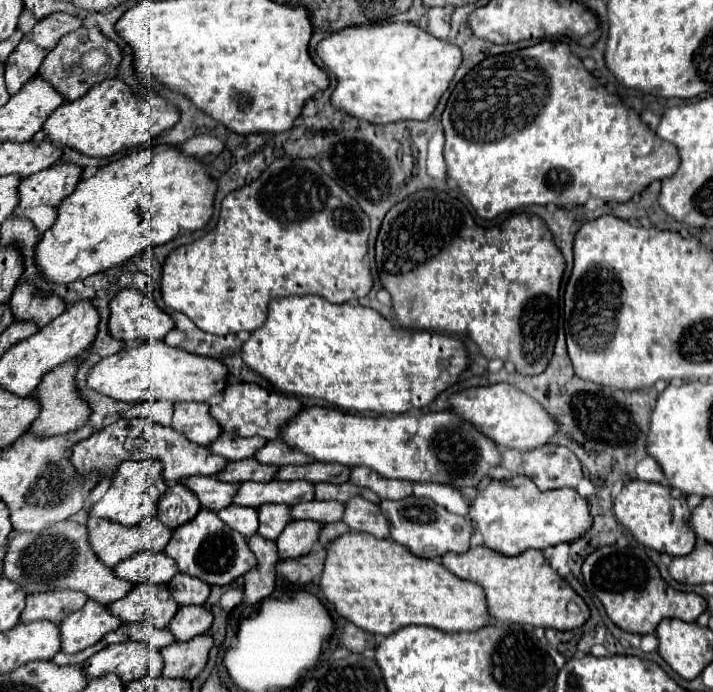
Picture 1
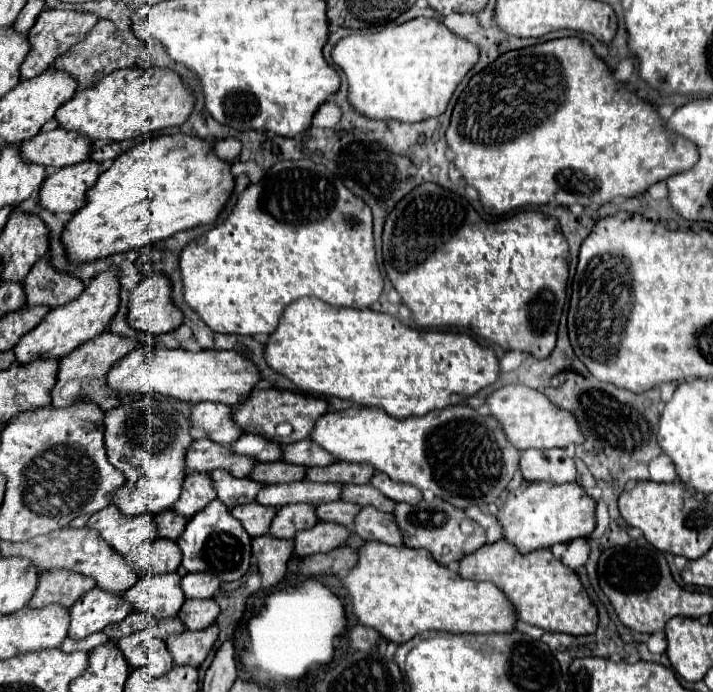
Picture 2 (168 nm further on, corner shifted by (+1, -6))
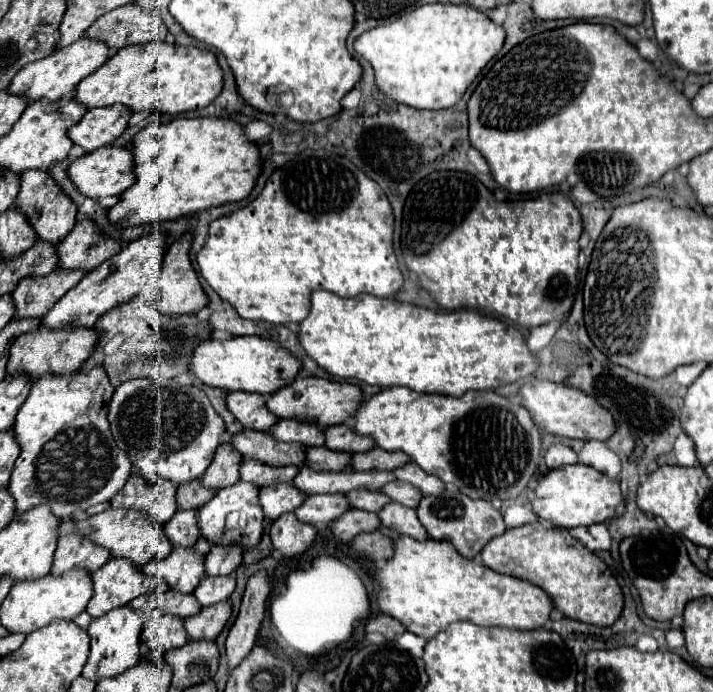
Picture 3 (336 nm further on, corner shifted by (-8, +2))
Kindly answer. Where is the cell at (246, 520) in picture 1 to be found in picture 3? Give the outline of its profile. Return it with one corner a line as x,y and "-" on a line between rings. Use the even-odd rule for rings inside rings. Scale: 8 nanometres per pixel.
292,481
284,485
268,485
260,491
260,503
268,519
278,519
288,511
298,509
304,503
304,497
306,495
300,495

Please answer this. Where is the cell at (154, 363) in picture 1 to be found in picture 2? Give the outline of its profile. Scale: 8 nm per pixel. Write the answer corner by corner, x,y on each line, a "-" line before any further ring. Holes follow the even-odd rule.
137,347
107,373
107,387
119,395
161,393
187,403
213,401
223,405
243,403
259,381
257,367
235,351
185,351
185,349
151,349

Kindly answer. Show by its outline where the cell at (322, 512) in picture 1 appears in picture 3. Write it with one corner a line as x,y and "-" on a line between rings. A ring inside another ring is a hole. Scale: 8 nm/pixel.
350,491
348,493
350,505
356,509
364,509
364,511
380,511
384,505
388,505
392,499
384,497
384,493
376,493
376,491

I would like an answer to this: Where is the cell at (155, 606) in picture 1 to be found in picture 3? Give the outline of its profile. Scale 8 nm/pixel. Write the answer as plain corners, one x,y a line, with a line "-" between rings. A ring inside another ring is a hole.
172,549
172,553
160,561
150,561
144,573
162,575
168,585
180,593
192,593
204,575
204,555
192,549

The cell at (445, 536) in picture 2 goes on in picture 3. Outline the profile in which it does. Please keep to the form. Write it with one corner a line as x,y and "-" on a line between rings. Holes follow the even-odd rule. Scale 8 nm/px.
446,491
442,495
442,499
428,495
420,501
420,507
416,509
416,513
418,513
418,519
422,521
422,525
428,529
432,539
450,541
458,549
458,553
468,559
476,559
492,537
502,535
506,531
502,513
498,509
494,509
490,501
470,499
460,491
-
440,501
442,501
442,507
440,507

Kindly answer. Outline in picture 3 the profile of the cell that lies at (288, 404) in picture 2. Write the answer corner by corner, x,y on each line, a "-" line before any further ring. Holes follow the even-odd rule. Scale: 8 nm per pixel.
298,377
294,383
272,393
266,399
266,405
280,419
294,417
300,421
316,421
320,427
330,427
352,419
346,415
356,413
356,407
362,405
362,389
354,383
340,383
320,377

